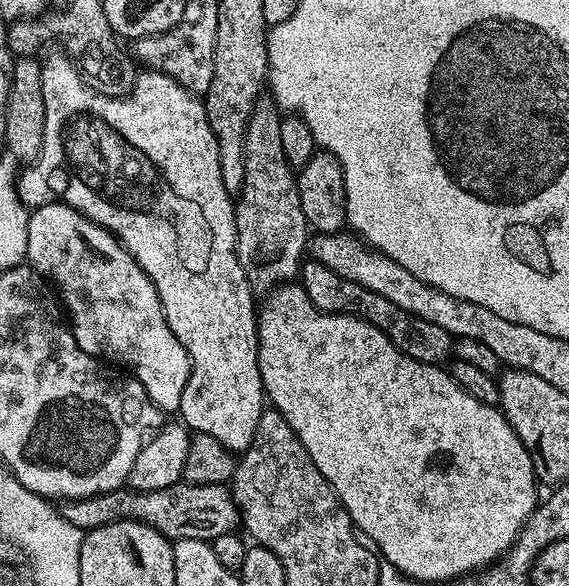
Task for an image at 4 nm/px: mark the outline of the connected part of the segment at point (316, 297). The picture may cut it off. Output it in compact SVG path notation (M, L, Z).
M305 260L300 266L298 281L303 285L314 307L318 307L324 313L350 313L353 317L368 321L374 327L378 327L378 331L387 333L388 338L410 359L420 361L423 365L443 366L453 356L454 338L442 331L442 327L426 323L426 319L418 319L418 315L402 311L394 303L390 303L390 299L330 271L330 267L326 267L321 261Z

